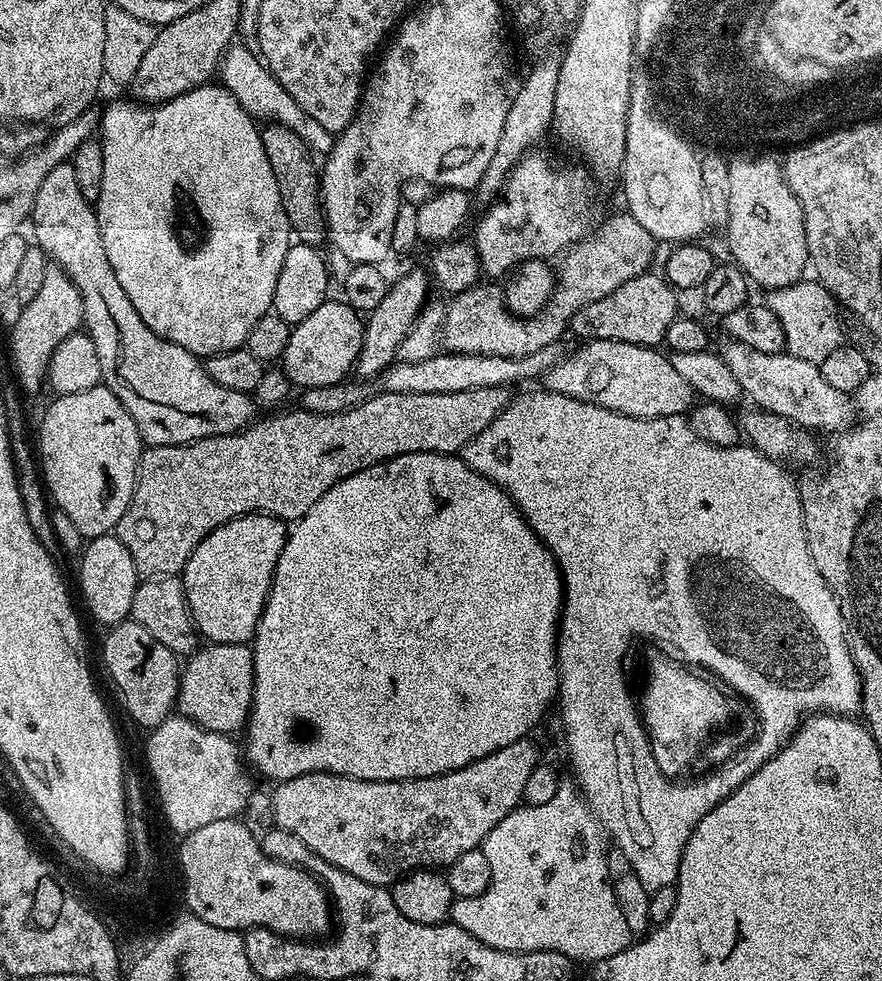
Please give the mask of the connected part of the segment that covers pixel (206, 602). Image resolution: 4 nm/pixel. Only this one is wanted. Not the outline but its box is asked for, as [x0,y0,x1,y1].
[182,512,289,644]

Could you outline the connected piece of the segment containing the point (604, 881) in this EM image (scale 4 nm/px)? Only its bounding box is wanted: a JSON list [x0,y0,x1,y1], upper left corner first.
[455,783,630,962]

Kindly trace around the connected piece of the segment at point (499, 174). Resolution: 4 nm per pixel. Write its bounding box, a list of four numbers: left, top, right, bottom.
[474,63,559,206]

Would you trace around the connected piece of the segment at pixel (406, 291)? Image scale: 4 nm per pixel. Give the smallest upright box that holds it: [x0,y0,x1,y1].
[354,268,430,378]

